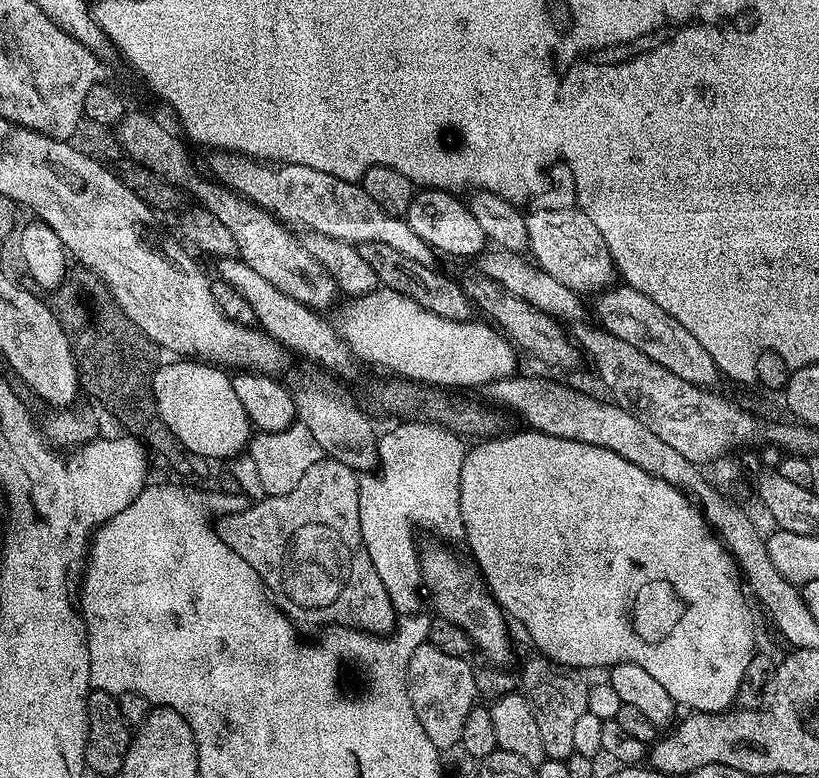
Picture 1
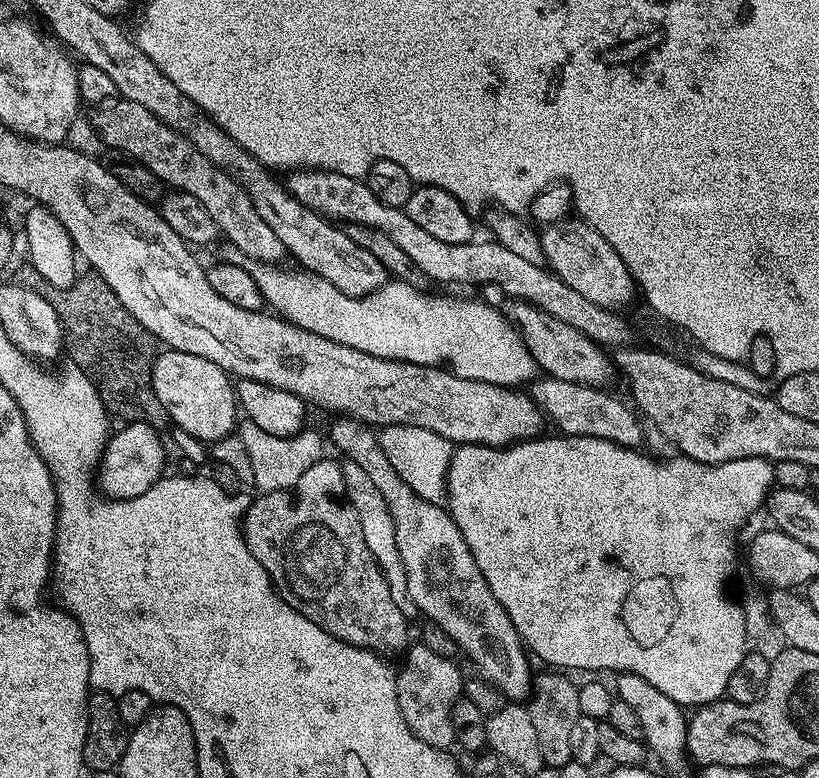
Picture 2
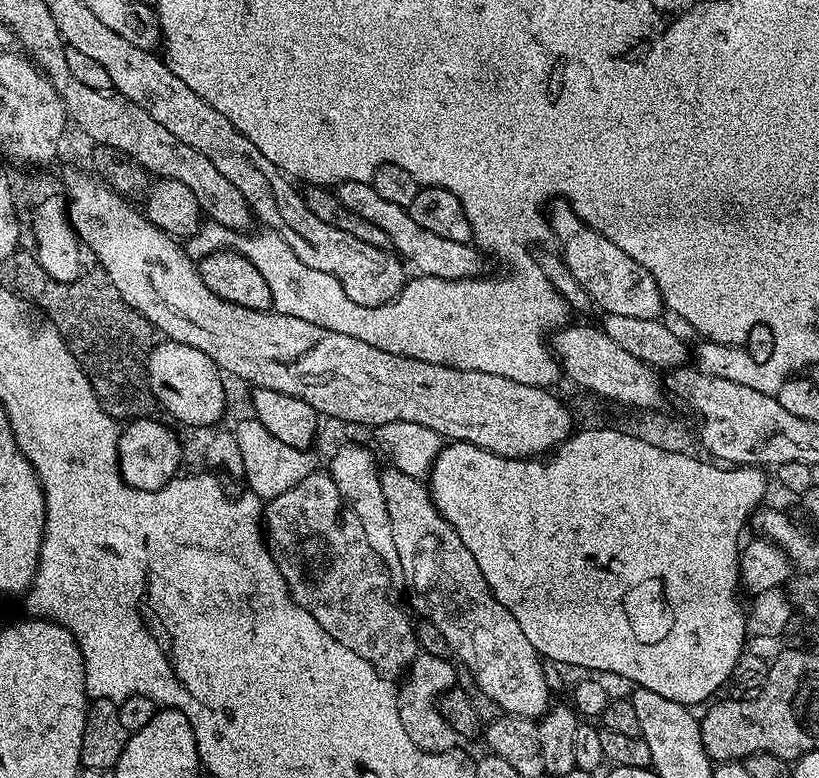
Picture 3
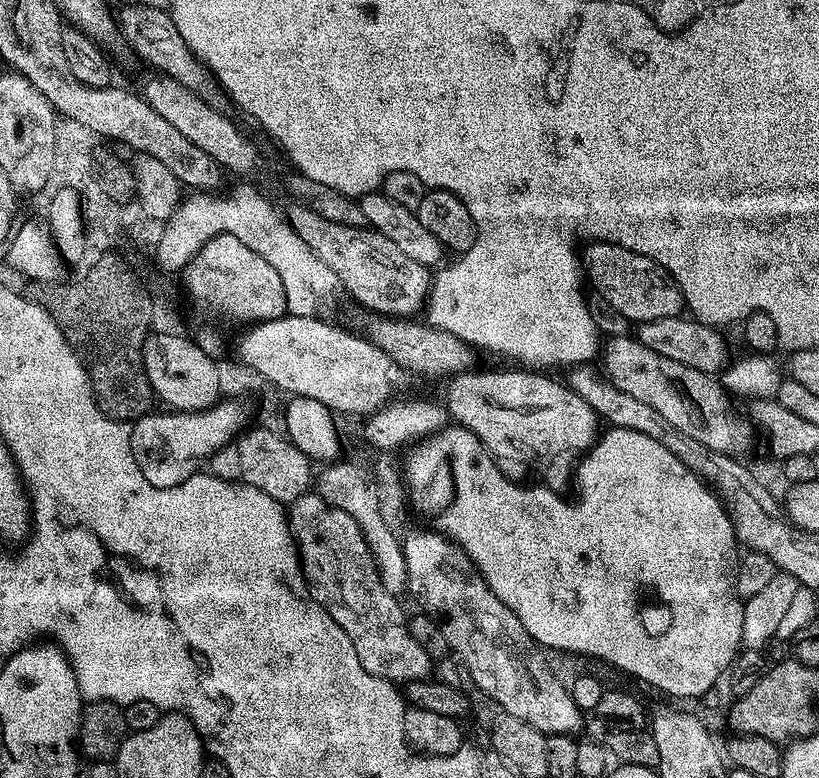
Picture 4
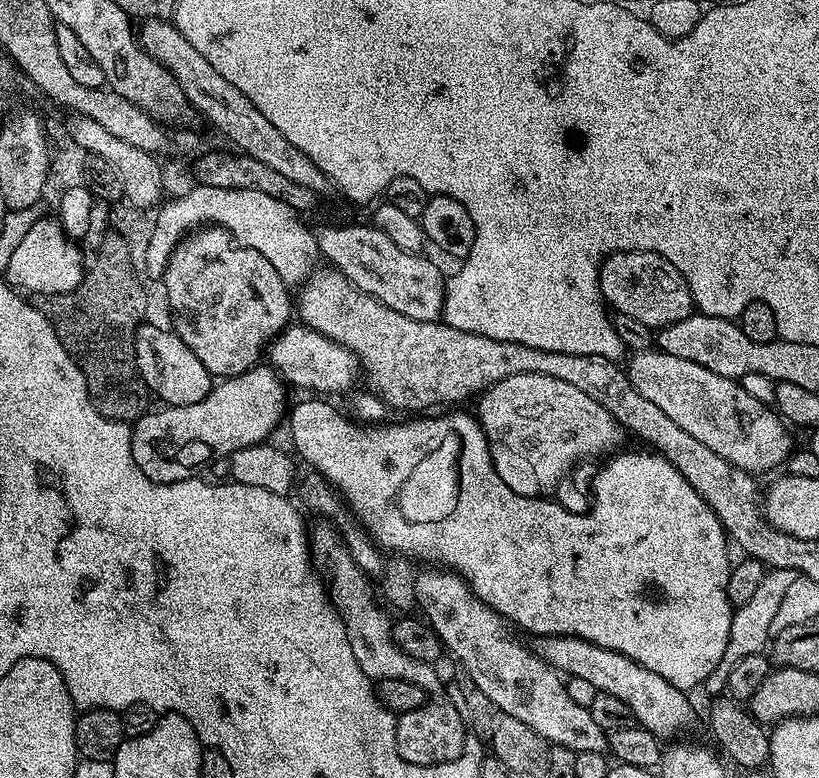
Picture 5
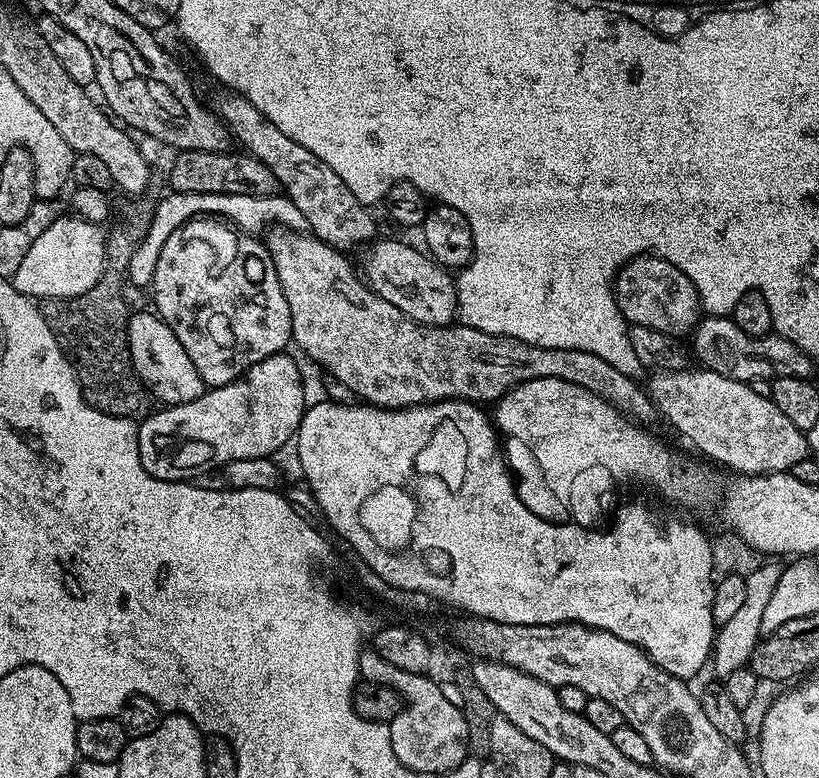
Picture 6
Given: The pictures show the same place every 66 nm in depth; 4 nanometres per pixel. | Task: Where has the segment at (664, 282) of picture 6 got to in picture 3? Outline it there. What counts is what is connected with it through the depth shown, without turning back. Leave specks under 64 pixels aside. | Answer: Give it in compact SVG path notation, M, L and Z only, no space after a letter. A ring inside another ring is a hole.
M593 228L573 234L563 259L601 313L626 314L626 318L655 320L665 311L658 282L654 282L650 270L646 270L644 264L634 262L634 258L630 258L626 250L614 246L610 238L598 234Z

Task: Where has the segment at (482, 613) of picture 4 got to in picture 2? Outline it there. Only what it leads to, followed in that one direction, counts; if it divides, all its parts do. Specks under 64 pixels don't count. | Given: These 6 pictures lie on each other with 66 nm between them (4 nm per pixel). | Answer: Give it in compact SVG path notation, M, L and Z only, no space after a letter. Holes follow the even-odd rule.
M336 418L333 420L336 421L333 422L332 429L329 430L328 434L326 433L330 444L330 439L332 439L333 446L341 452L343 455L341 457L343 457L345 461L353 460L354 462L359 462L359 464L363 465L364 469L368 469L369 476L372 477L372 480L374 480L376 484L380 485L380 488L383 489L384 496L387 496L388 501L391 501L393 516L396 516L397 519L397 525L394 527L396 546L398 548L400 557L402 558L402 564L405 567L408 597L410 597L410 599L414 602L416 612L419 613L419 615L422 614L424 616L428 616L424 618L427 618L429 621L431 621L431 623L442 626L442 630L446 630L446 634L450 634L450 638L454 638L457 649L459 649L461 653L465 652L465 654L468 655L474 663L476 663L476 665L474 665L475 671L479 673L479 675L483 676L484 679L488 681L488 683L494 685L497 690L499 690L500 693L504 695L509 701L523 701L525 697L529 695L534 679L534 672L531 672L531 670L528 669L529 657L526 655L526 645L524 641L521 640L520 635L516 633L514 622L510 622L510 614L506 614L506 610L502 606L502 602L498 602L498 598L494 598L494 590L490 590L490 586L486 582L486 578L482 578L482 570L478 570L478 562L474 562L474 554L470 554L470 550L466 546L466 538L462 538L462 534L458 530L458 526L452 520L452 517L448 515L447 509L442 507L440 504L434 504L426 498L422 498L414 490L410 490L410 486L406 482L397 480L397 477L393 475L392 468L389 467L388 463L385 463L384 451L380 445L379 435L377 435L377 433L373 431L369 425L363 424L361 420L353 420L351 418Z

